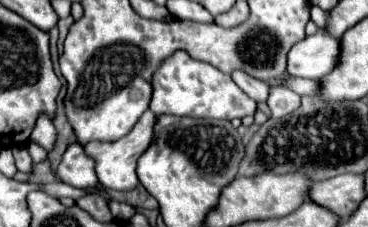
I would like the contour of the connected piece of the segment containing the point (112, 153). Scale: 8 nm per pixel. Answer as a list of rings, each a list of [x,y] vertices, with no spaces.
[[[148,110],[148,112],[144,112],[140,116],[140,120],[132,128],[132,132],[128,132],[128,136],[122,136],[116,142],[90,142],[84,148],[86,154],[96,162],[96,176],[98,176],[98,182],[104,188],[110,188],[110,190],[134,190],[138,186],[136,160],[148,148],[148,144],[152,140],[152,126],[154,126],[154,122],[156,122],[156,116]]]

